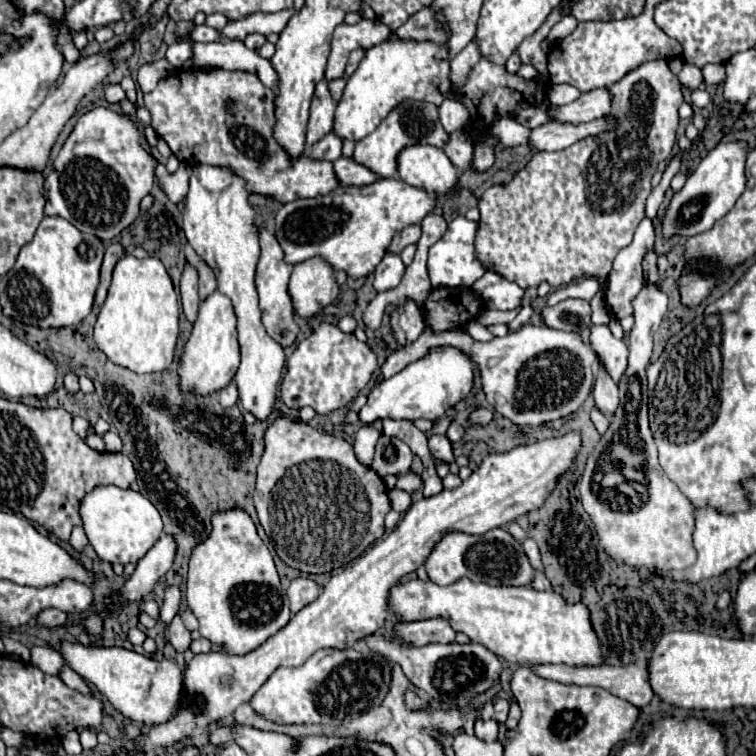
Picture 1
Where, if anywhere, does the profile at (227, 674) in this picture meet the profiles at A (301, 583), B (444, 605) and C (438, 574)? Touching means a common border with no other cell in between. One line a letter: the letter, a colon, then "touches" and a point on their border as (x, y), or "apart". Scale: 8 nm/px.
A: touches (308, 603)
B: touches (389, 595)
C: touches (464, 533)

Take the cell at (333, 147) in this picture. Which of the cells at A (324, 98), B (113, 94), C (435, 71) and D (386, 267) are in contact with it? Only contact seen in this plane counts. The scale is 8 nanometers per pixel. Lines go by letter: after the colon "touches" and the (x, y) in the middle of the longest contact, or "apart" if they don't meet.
A: touches (318, 140)
B: apart
C: touches (336, 135)
D: apart

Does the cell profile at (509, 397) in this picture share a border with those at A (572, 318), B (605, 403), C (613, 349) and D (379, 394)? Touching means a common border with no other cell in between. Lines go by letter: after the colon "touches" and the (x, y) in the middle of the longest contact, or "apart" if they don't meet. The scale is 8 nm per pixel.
A: touches (558, 329)
B: touches (593, 377)
C: touches (592, 349)
D: touches (426, 353)

